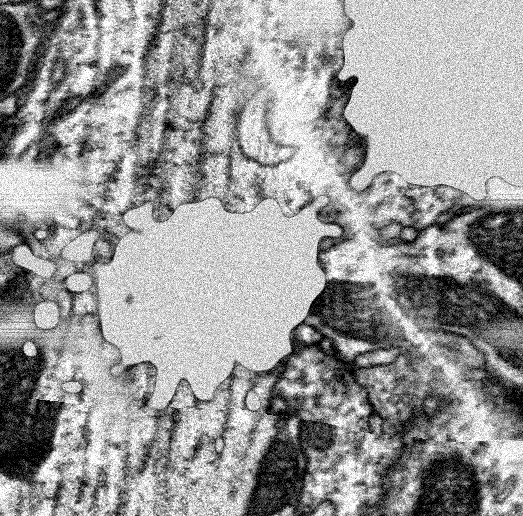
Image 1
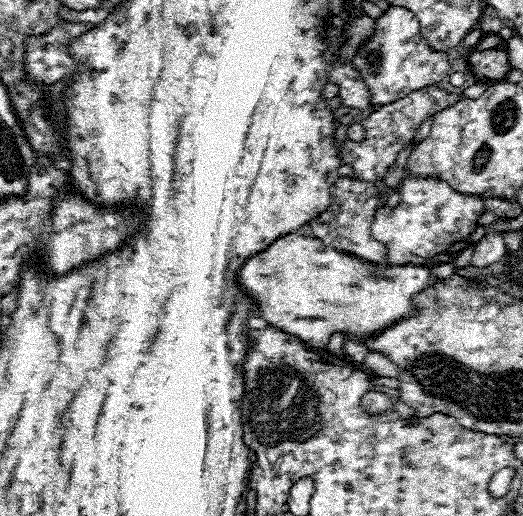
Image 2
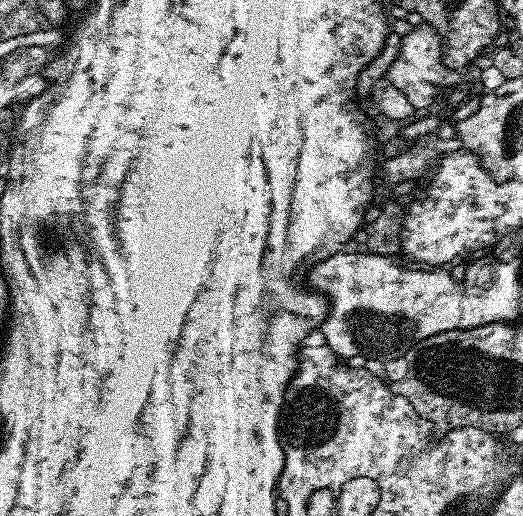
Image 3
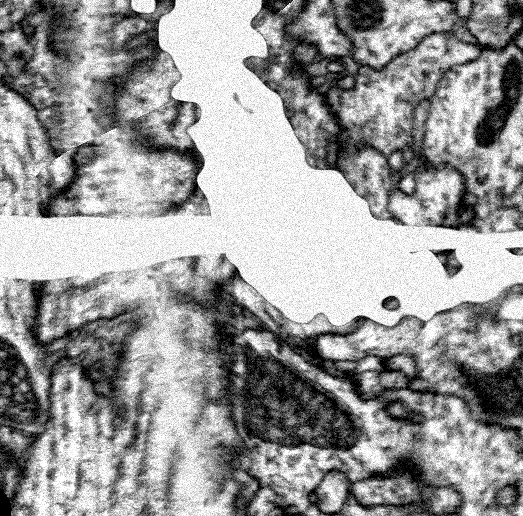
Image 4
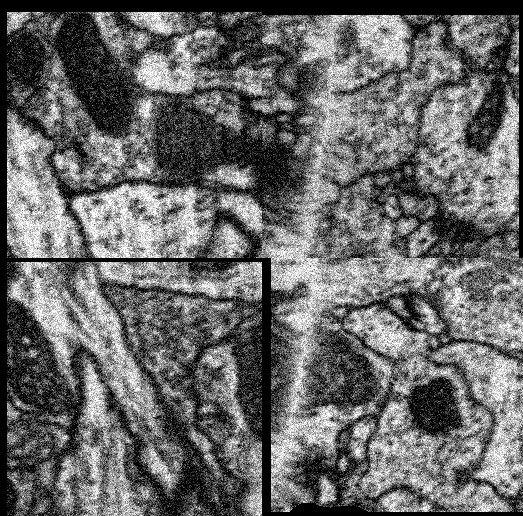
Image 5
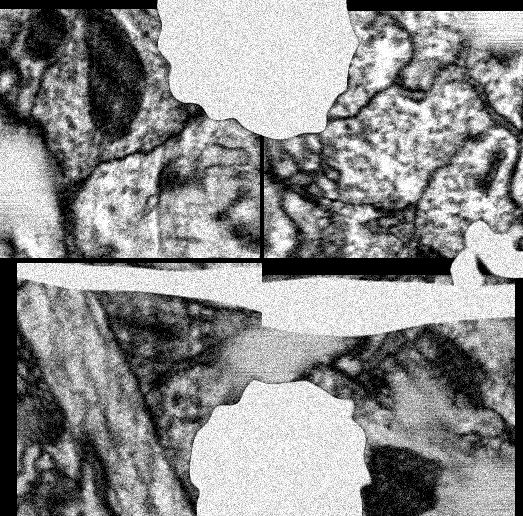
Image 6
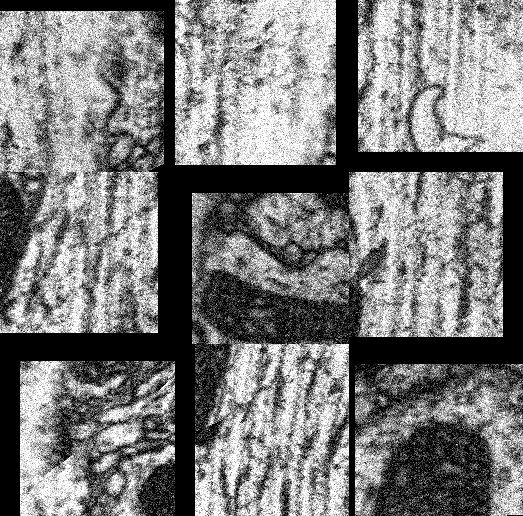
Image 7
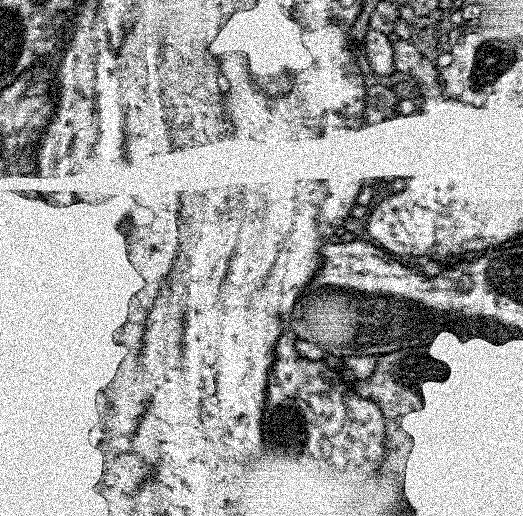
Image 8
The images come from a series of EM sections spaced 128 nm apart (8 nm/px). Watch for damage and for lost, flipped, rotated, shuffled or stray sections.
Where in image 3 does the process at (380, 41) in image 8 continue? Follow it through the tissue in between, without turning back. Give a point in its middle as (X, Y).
(393, 104)

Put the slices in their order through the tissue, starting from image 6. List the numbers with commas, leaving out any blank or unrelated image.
6, 5, 4, 2, 3, 8, 1, 7

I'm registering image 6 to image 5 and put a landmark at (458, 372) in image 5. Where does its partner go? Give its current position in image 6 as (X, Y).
(429, 455)

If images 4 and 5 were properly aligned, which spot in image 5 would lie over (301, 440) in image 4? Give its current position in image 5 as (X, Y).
(320, 399)

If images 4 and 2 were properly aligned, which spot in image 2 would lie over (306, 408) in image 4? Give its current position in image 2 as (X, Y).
(292, 405)

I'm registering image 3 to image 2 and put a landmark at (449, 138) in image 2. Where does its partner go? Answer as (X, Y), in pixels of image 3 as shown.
(477, 143)

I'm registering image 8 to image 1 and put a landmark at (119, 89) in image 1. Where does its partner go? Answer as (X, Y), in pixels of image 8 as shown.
(120, 71)

